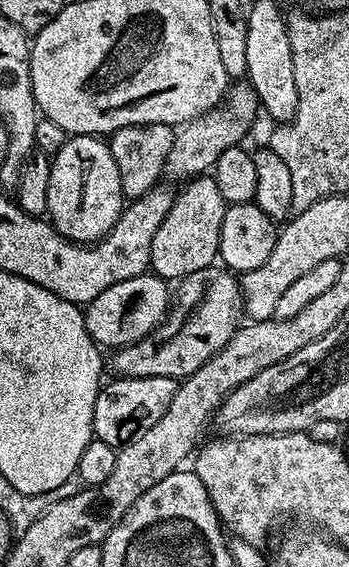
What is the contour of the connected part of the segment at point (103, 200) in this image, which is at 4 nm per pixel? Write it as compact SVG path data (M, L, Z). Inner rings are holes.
M91 134L66 137L63 148L51 158L51 185L47 194L47 218L63 237L92 244L111 232L123 209L121 177L108 141Z

